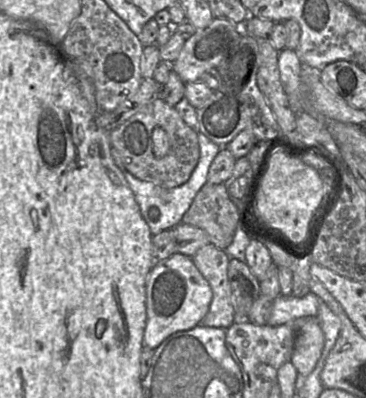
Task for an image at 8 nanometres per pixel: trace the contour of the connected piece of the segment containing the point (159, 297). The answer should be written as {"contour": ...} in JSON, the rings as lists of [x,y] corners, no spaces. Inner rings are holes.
{"contour":[[[175,252],[170,257],[154,263],[146,285],[146,327],[143,336],[143,348],[156,349],[168,336],[177,331],[190,330],[201,324],[212,301],[212,289],[195,266],[192,257]]]}

